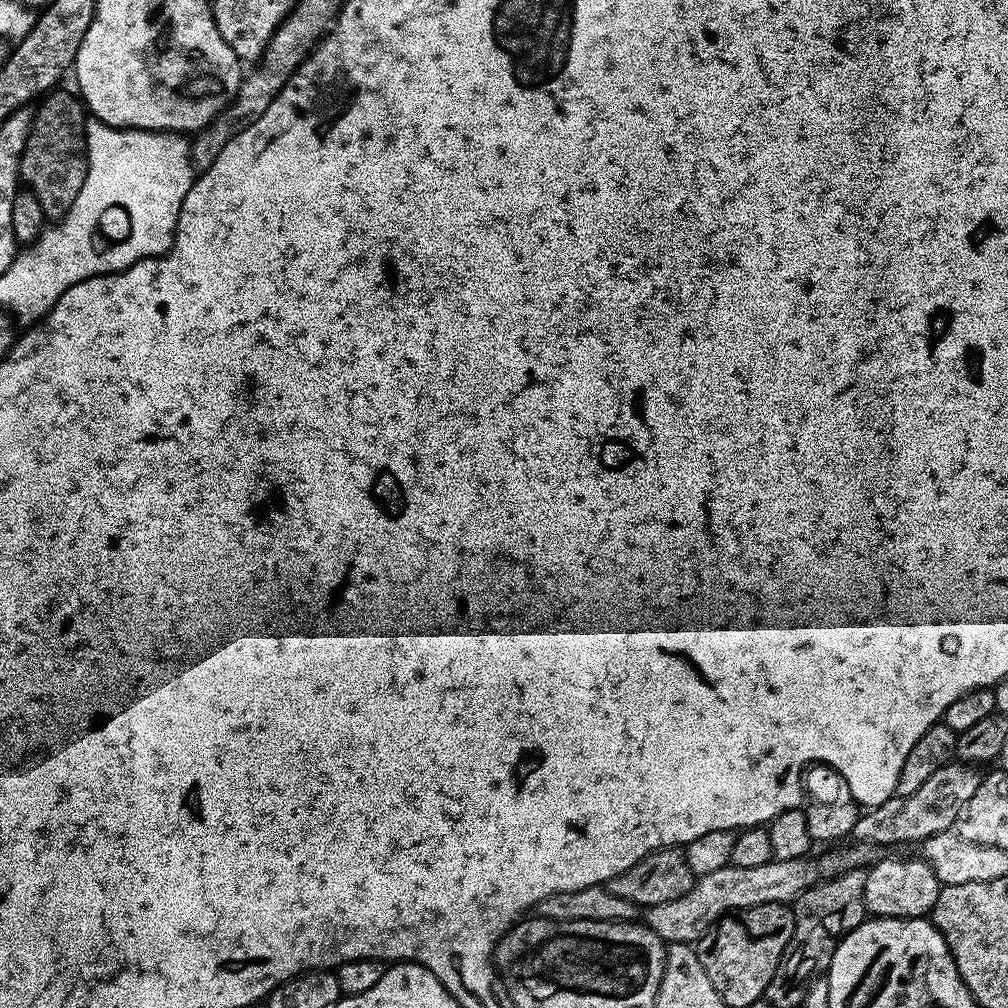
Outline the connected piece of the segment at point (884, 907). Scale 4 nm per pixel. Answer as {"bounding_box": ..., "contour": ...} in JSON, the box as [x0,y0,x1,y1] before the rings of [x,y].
{"bounding_box":[864,855,942,920],"contour":[[[919,855],[877,859],[867,869],[867,874],[864,906],[873,917],[918,920],[927,917],[932,907],[938,902],[938,894],[942,887],[940,879],[934,874],[932,867]]]}

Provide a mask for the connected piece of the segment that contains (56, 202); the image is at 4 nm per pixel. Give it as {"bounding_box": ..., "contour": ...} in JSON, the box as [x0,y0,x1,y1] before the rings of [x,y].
{"bounding_box":[20,91,88,221],"contour":[[[53,91],[39,101],[40,109],[35,109],[32,118],[32,129],[26,138],[24,153],[20,155],[20,179],[23,187],[38,198],[45,217],[49,221],[59,221],[74,206],[74,198],[78,198],[78,190],[82,190],[82,182],[88,173],[88,129],[86,127],[86,109],[79,97],[68,92]]]}

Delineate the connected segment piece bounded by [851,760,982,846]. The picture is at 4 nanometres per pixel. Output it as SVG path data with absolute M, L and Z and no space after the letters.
M953 760L946 766L934 770L919 790L909 796L891 796L877 808L861 811L858 822L854 822L851 839L856 842L883 846L883 844L919 845L934 834L942 834L955 827L958 814L961 813L970 798L974 796L982 774L975 765Z

